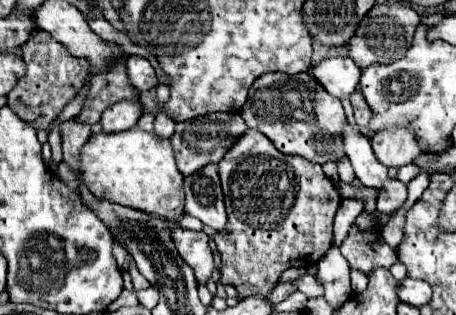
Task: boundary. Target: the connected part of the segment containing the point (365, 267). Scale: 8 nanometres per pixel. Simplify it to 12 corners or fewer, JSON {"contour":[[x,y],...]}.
{"contour":[[354,223],[340,251],[366,275],[398,261],[380,231]]}

